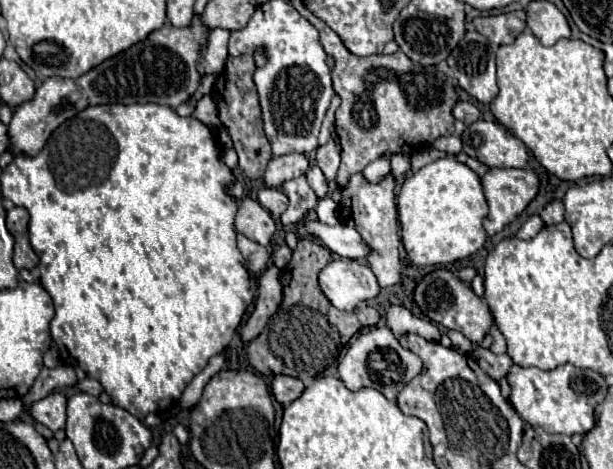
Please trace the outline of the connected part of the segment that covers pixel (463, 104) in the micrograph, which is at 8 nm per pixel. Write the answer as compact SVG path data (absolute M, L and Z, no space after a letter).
M457 101L455 107L453 107L453 117L459 119L459 121L463 121L465 125L471 125L471 123L475 123L481 117L481 113L479 113L479 109L473 103L469 103L469 101Z

